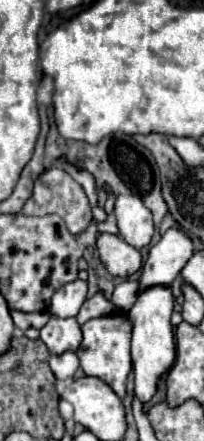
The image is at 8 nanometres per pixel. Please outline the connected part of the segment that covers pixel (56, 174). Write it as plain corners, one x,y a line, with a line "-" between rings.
50,167
46,171
42,171
42,175
34,181
34,191
32,191
32,197
24,203
22,215
30,215
30,217
36,217
36,215
48,215
48,213
56,213
64,219
66,227
70,229
72,235
80,235
82,231
86,231
86,227
92,223
92,207
90,207
90,201
82,189
80,183
76,183
64,169
60,167

